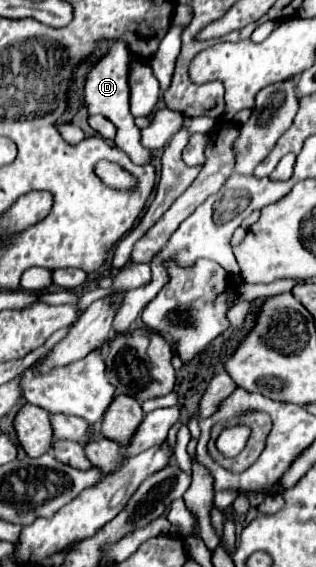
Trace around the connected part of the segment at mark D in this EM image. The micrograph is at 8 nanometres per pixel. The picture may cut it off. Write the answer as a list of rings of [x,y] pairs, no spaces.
[[[122,39],[112,43],[112,47],[96,61],[96,65],[92,65],[90,73],[86,75],[84,101],[86,101],[86,109],[90,115],[96,115],[96,113],[104,115],[116,125],[118,129],[116,145],[124,153],[128,153],[128,157],[136,165],[144,165],[150,161],[150,151],[140,145],[140,129],[134,125],[134,117],[130,115],[130,109],[128,109],[128,47],[124,51]]]

